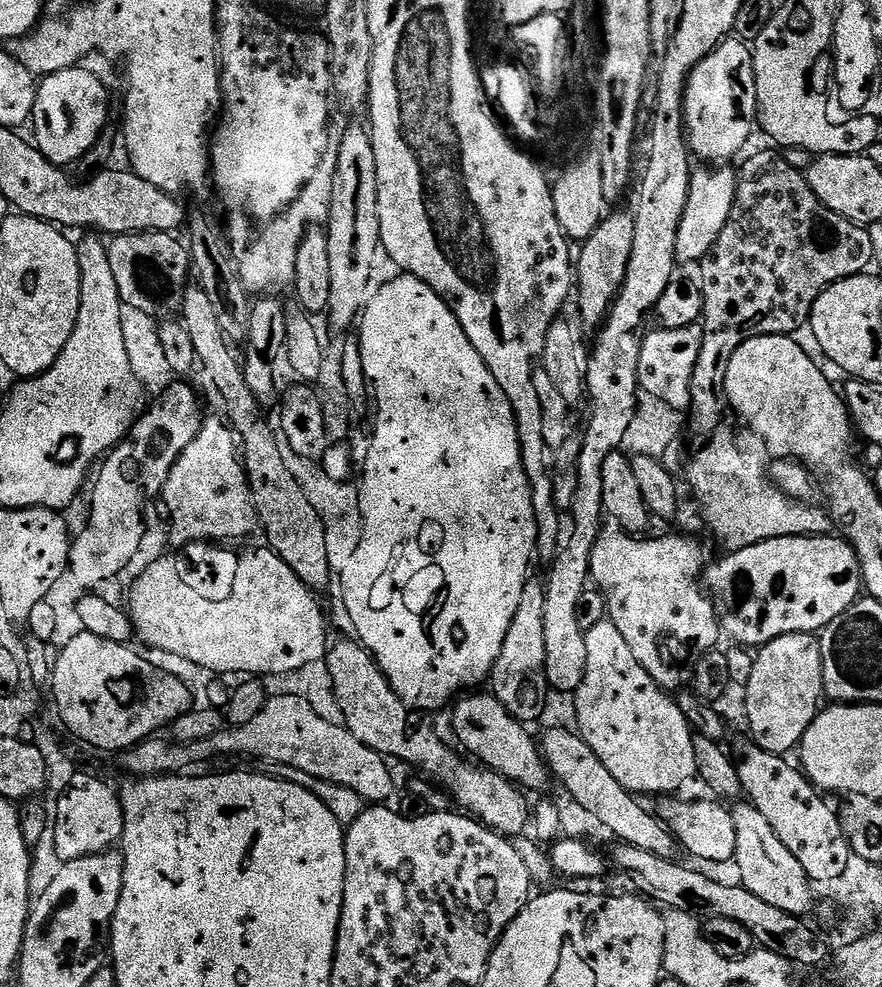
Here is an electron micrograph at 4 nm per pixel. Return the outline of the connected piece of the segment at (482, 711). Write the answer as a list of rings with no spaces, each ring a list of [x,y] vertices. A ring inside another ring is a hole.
[[[468,694],[457,699],[451,709],[452,728],[460,739],[459,747],[469,757],[479,761],[483,767],[499,772],[521,789],[533,788],[536,792],[542,791],[547,786],[548,780],[550,781],[550,771],[541,756],[541,745],[535,739],[532,741],[531,734],[524,729],[527,727],[521,721],[514,719],[506,710],[506,706],[502,706],[502,702],[498,702],[495,696],[476,695],[480,694]]]

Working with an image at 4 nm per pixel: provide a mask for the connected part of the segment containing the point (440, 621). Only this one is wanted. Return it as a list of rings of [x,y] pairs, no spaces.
[[[400,274],[397,277],[385,288],[375,289],[360,320],[359,332],[364,335],[368,372],[382,398],[382,418],[386,421],[386,427],[382,430],[380,443],[376,445],[370,460],[368,484],[359,488],[363,520],[361,540],[352,552],[352,561],[341,572],[339,569],[338,584],[340,580],[344,608],[356,631],[355,639],[374,657],[394,694],[398,694],[398,698],[410,710],[416,711],[417,708],[420,712],[436,712],[439,708],[447,709],[461,694],[479,689],[476,687],[491,677],[492,667],[498,662],[498,654],[502,654],[502,642],[506,642],[511,619],[522,599],[523,587],[530,579],[528,567],[532,564],[532,556],[534,560],[538,552],[538,526],[534,516],[532,487],[520,449],[516,415],[506,394],[502,394],[502,386],[494,382],[494,374],[490,374],[486,362],[482,362],[478,350],[474,350],[470,338],[466,338],[458,318],[454,318],[448,308],[448,301],[417,276]]]

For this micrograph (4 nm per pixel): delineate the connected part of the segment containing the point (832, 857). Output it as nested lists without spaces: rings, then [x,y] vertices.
[[[749,746],[738,756],[740,787],[758,814],[770,822],[774,834],[782,838],[782,846],[786,846],[786,850],[798,858],[808,879],[825,886],[846,874],[846,864],[852,855],[852,848],[840,825],[837,809],[831,808],[824,801],[827,799],[795,763],[787,764],[786,761],[783,755]]]

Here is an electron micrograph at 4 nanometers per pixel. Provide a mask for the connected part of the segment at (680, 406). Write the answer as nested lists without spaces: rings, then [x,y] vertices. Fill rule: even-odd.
[[[691,324],[685,328],[657,327],[657,332],[645,335],[638,358],[640,390],[661,399],[678,413],[691,409],[690,378],[694,374],[694,362],[698,362],[698,350],[702,350],[703,327]]]

